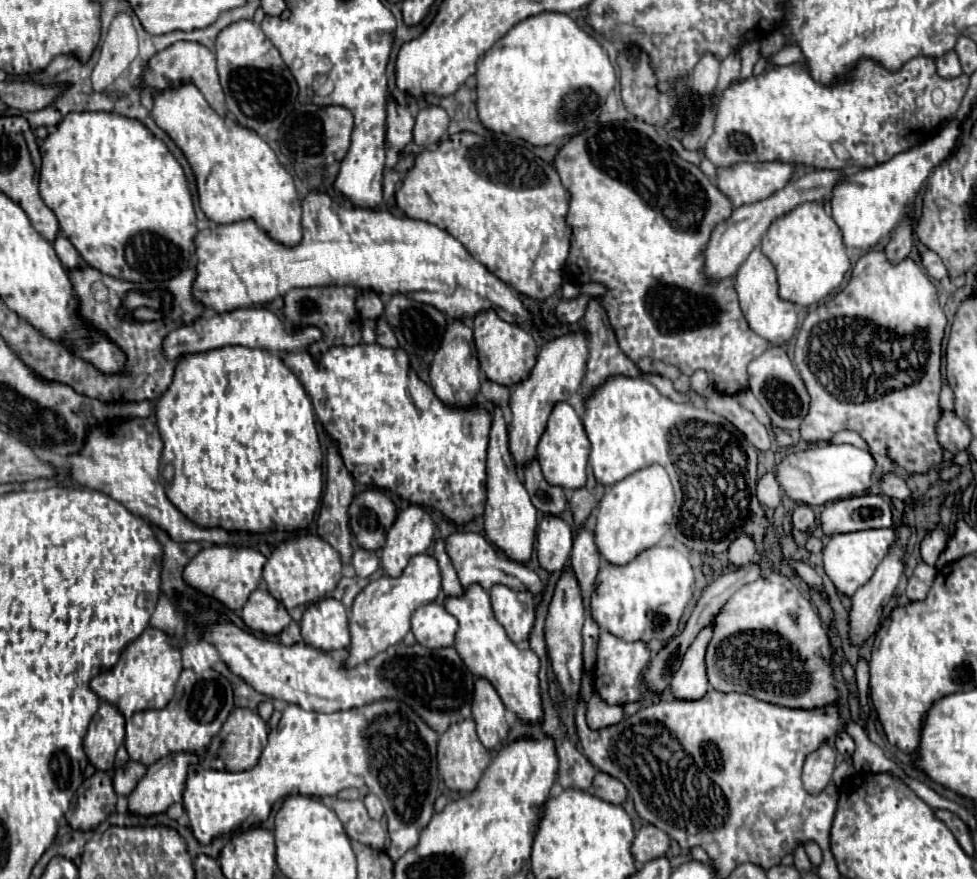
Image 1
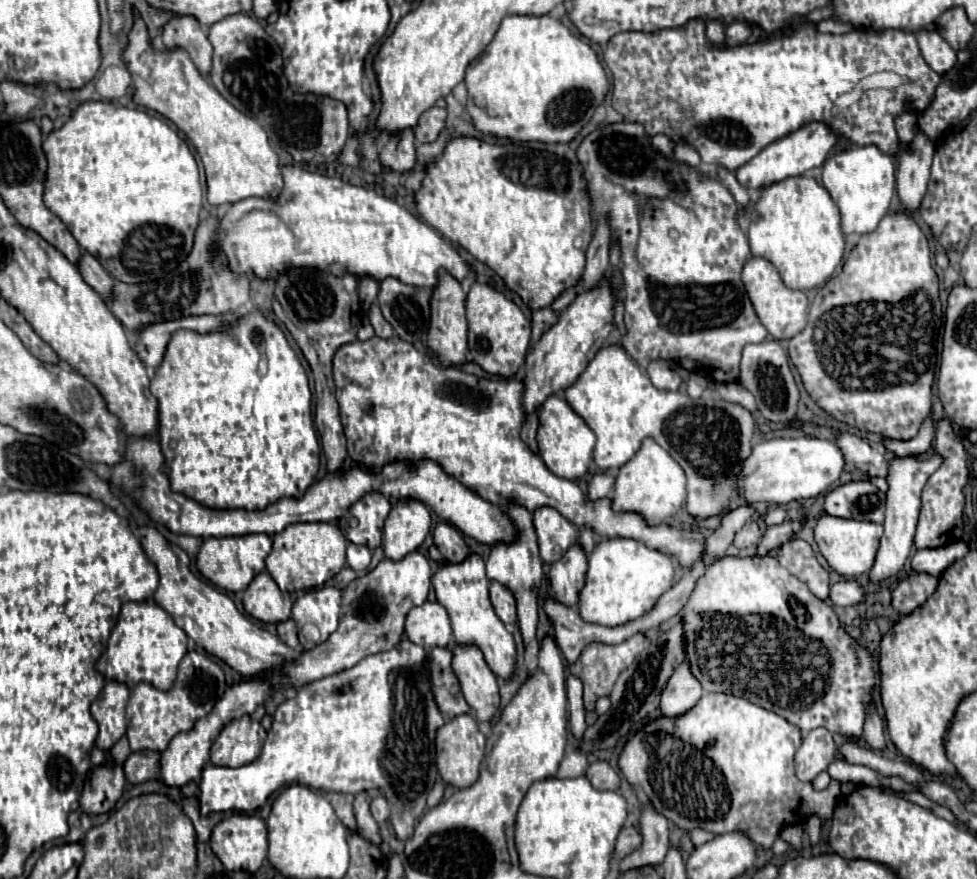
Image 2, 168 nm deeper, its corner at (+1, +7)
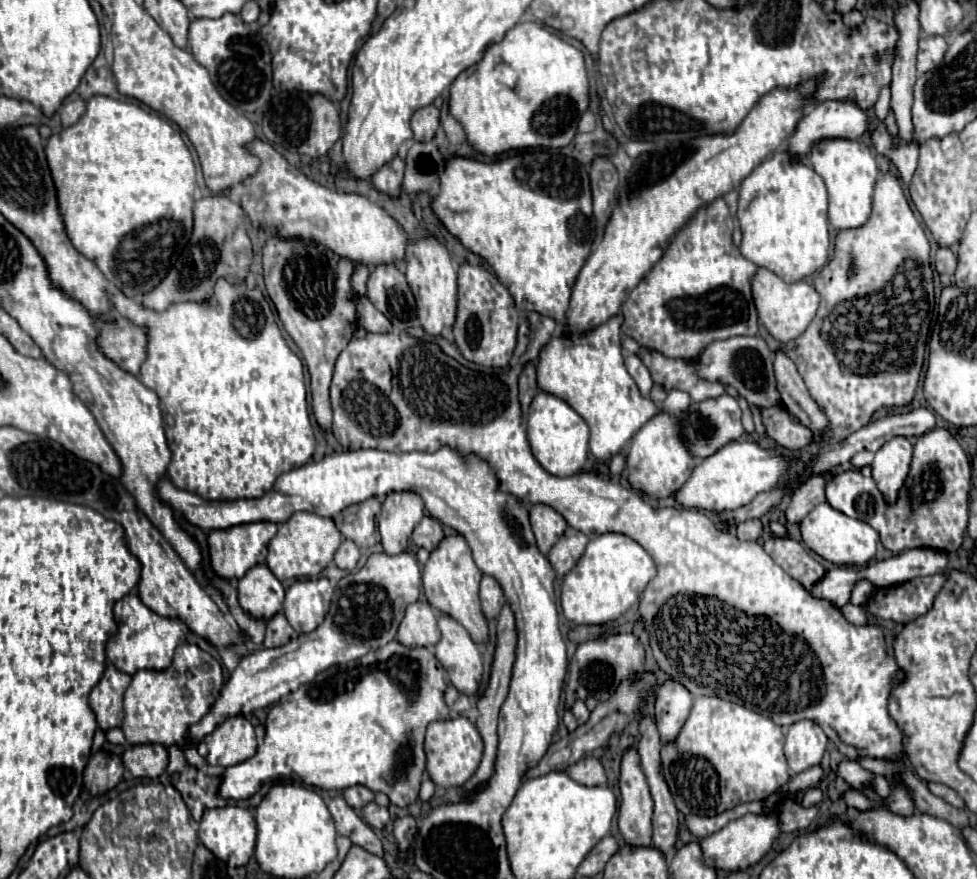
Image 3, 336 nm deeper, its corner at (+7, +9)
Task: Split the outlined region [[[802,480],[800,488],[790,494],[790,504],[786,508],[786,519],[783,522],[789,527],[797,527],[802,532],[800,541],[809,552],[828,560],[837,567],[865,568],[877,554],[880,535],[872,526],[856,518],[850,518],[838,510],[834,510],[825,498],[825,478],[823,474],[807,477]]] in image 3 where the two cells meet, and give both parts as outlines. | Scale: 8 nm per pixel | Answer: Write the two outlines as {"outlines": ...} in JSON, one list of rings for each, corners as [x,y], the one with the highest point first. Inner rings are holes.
{"outlines":[[[[823,474],[807,477],[808,480],[802,480],[800,488],[790,494],[790,504],[786,508],[786,519],[783,522],[789,527],[797,527],[814,507],[826,501],[825,498],[825,478]]],[[[828,501],[814,507],[797,526],[797,530],[802,532],[799,539],[809,552],[815,552],[837,567],[865,568],[871,564],[879,548],[880,535],[872,526],[834,510]]]]}

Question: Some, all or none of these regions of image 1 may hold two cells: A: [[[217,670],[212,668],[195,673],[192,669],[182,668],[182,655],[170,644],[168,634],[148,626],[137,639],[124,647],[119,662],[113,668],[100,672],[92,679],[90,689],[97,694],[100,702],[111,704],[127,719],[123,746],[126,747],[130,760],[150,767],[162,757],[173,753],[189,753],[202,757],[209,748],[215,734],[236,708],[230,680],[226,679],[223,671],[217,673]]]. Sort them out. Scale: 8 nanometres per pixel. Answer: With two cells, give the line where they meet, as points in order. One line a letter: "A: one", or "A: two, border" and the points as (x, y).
A: two, border (182, 668), (173, 687), (173, 697), (163, 708), (141, 710), (135, 712), (127, 719)

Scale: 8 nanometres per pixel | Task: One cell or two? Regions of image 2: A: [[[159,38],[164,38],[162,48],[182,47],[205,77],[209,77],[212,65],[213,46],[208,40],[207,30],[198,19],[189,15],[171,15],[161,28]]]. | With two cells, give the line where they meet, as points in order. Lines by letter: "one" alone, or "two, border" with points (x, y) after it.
A: one

